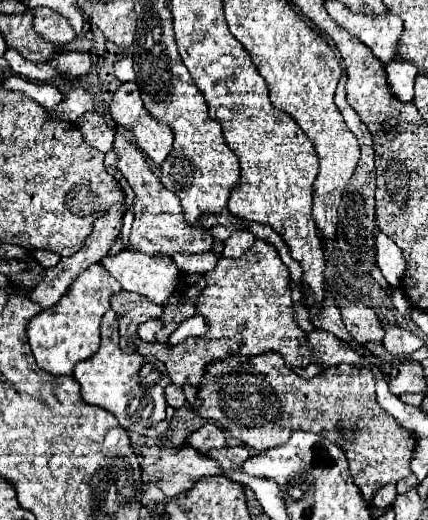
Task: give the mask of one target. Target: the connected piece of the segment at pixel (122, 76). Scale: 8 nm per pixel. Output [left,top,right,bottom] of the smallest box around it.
[114,59,134,81]

